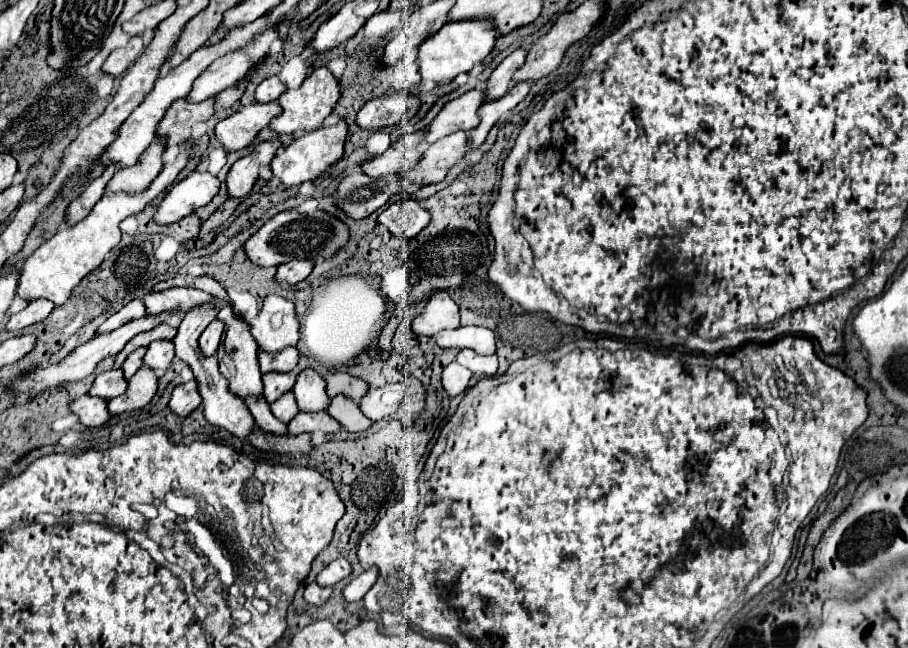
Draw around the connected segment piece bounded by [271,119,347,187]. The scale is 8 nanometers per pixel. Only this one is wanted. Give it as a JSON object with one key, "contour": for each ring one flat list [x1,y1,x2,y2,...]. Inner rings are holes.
{"contour":[[341,119,335,127,319,127,315,131,305,133,303,137,297,137,287,145,275,159,271,161,273,173,281,179,285,187,301,185,303,181,313,181,317,179,329,165,337,163,343,157,343,145,347,139,347,123]]}

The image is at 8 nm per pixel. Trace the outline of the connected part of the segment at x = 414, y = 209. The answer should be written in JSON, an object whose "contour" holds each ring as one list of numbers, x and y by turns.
{"contour":[[401,199,391,203,379,215,381,225,385,225,393,235,403,235,407,239,415,237,429,219,429,213,415,199]]}

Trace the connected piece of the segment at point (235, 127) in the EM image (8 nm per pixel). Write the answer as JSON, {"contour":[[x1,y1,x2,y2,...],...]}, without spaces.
{"contour":[[277,101,245,105,237,113,219,121,215,127,215,135,229,151,245,149,257,137,257,133,267,127,269,121,279,113,281,109]]}

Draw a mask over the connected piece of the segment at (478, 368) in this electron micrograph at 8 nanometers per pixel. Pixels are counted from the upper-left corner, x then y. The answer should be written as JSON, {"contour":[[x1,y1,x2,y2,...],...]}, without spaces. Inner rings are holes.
{"contour":[[461,349,455,361,471,369,479,377,485,377,485,375,491,377,497,373,497,355,479,355,471,349]]}

